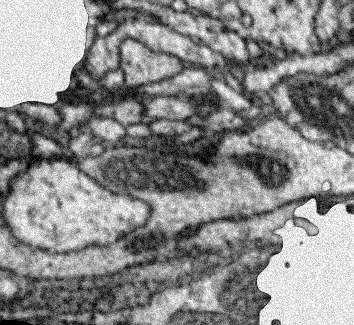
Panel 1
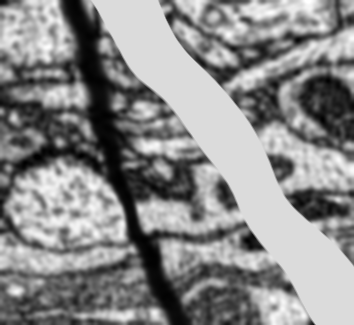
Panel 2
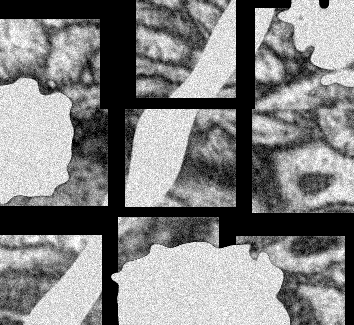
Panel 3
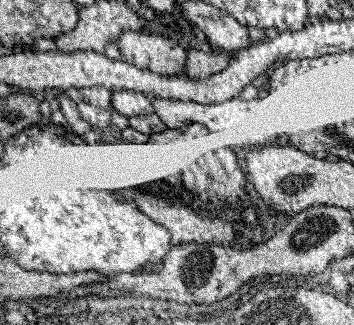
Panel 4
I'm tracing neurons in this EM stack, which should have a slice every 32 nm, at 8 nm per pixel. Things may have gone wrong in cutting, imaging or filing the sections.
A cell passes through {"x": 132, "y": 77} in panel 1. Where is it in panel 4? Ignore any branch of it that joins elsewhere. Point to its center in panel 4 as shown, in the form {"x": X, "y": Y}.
{"x": 148, "y": 50}

